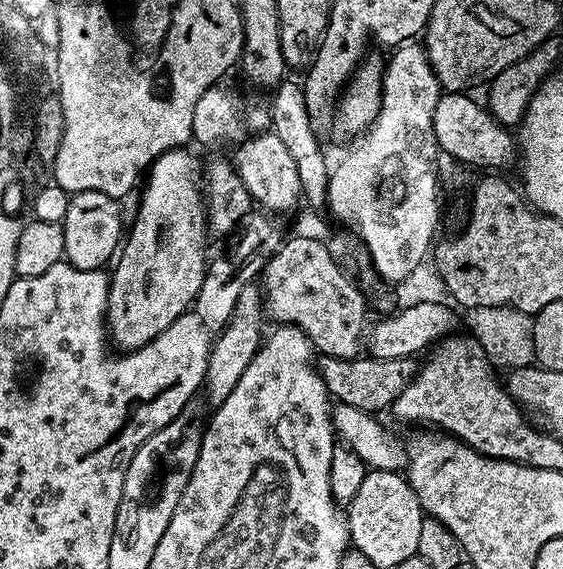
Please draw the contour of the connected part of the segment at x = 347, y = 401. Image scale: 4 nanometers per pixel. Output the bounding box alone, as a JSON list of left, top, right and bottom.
[317,356,419,413]

